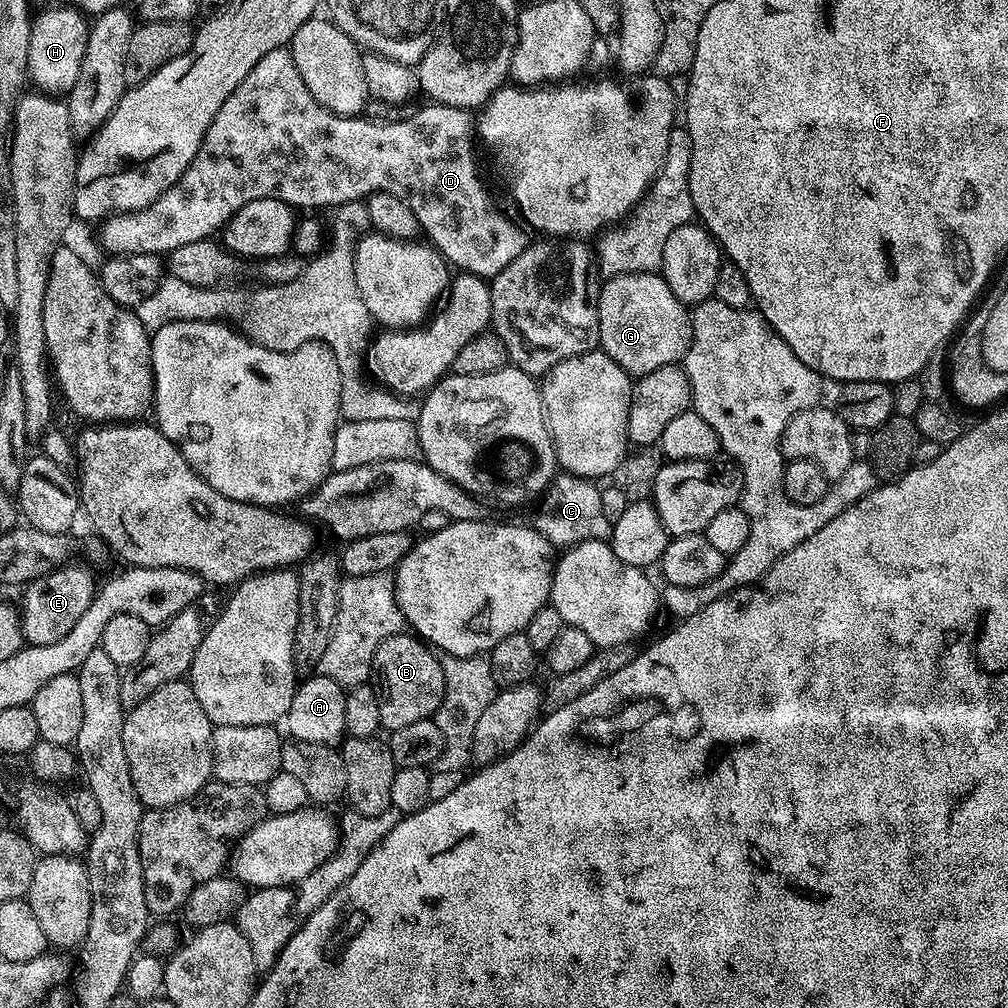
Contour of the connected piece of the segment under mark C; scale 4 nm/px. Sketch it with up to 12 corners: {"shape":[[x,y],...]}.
{"shape":[[559,473],[532,527],[553,547],[608,540],[591,479]]}

